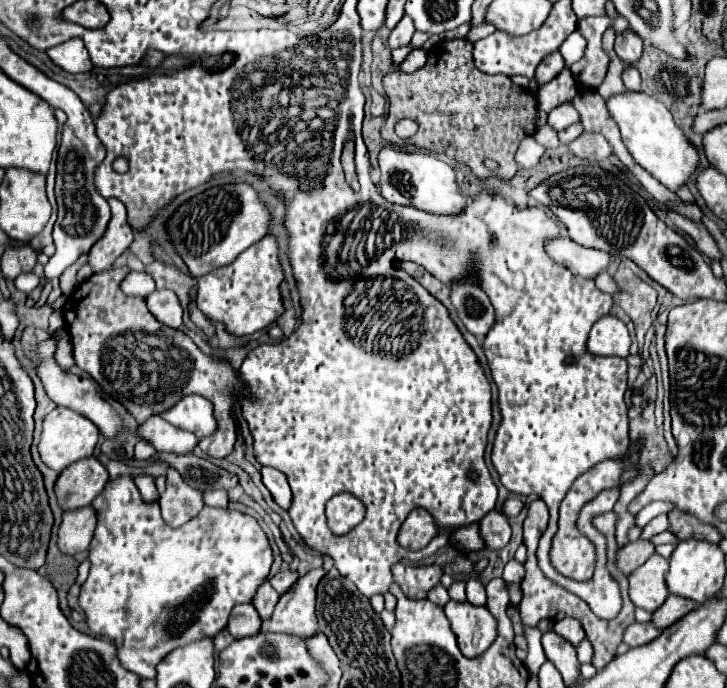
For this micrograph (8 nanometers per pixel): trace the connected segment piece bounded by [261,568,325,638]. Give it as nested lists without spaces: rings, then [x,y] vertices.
[[[315,568],[301,576],[299,582],[279,598],[271,618],[263,620],[261,632],[287,632],[301,638],[315,636],[319,632],[315,616],[315,590],[323,576],[323,568]]]

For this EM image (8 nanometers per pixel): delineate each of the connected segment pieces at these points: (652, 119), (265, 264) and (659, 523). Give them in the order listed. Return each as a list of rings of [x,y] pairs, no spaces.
[[[627,92],[607,100],[607,108],[613,120],[621,128],[621,136],[631,156],[643,166],[651,176],[655,176],[663,186],[677,194],[681,186],[689,182],[689,178],[699,168],[699,152],[695,144],[683,134],[683,130],[675,124],[671,112],[659,100],[643,94],[643,92]]]
[[[267,236],[261,242],[253,244],[249,250],[239,254],[239,258],[198,278],[197,308],[209,320],[225,324],[225,330],[229,334],[247,336],[271,326],[283,314],[283,300],[279,286],[285,274],[279,262],[275,236]]]
[[[657,516],[657,518],[653,518],[653,520],[642,529],[641,538],[643,538],[643,540],[651,540],[653,536],[665,532],[667,528],[669,528],[667,516]]]

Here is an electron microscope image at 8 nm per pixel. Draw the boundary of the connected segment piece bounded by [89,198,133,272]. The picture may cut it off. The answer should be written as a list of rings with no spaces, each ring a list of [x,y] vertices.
[[[111,198],[111,220],[107,224],[105,234],[93,244],[89,252],[89,266],[93,272],[103,272],[113,266],[115,258],[119,258],[133,242],[133,230],[127,224],[127,212],[125,206],[119,204],[119,200]]]

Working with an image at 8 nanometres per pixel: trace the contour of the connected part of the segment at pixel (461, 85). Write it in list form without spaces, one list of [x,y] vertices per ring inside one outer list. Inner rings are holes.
[[[445,40],[433,46],[429,52],[427,64],[413,72],[405,74],[401,70],[395,70],[383,78],[383,88],[389,96],[389,116],[381,128],[381,136],[385,142],[397,144],[397,146],[415,146],[417,150],[429,150],[439,152],[445,156],[455,158],[461,164],[467,164],[479,178],[487,176],[499,176],[503,180],[511,180],[517,172],[515,164],[515,152],[519,148],[519,142],[535,132],[535,118],[537,118],[537,100],[529,90],[523,90],[511,82],[511,78],[499,74],[489,76],[475,68],[473,64],[473,44],[469,40]],[[401,118],[411,118],[419,124],[419,130],[415,136],[401,140],[395,134],[395,124]],[[485,160],[493,160],[499,164],[495,172],[485,168]]]

